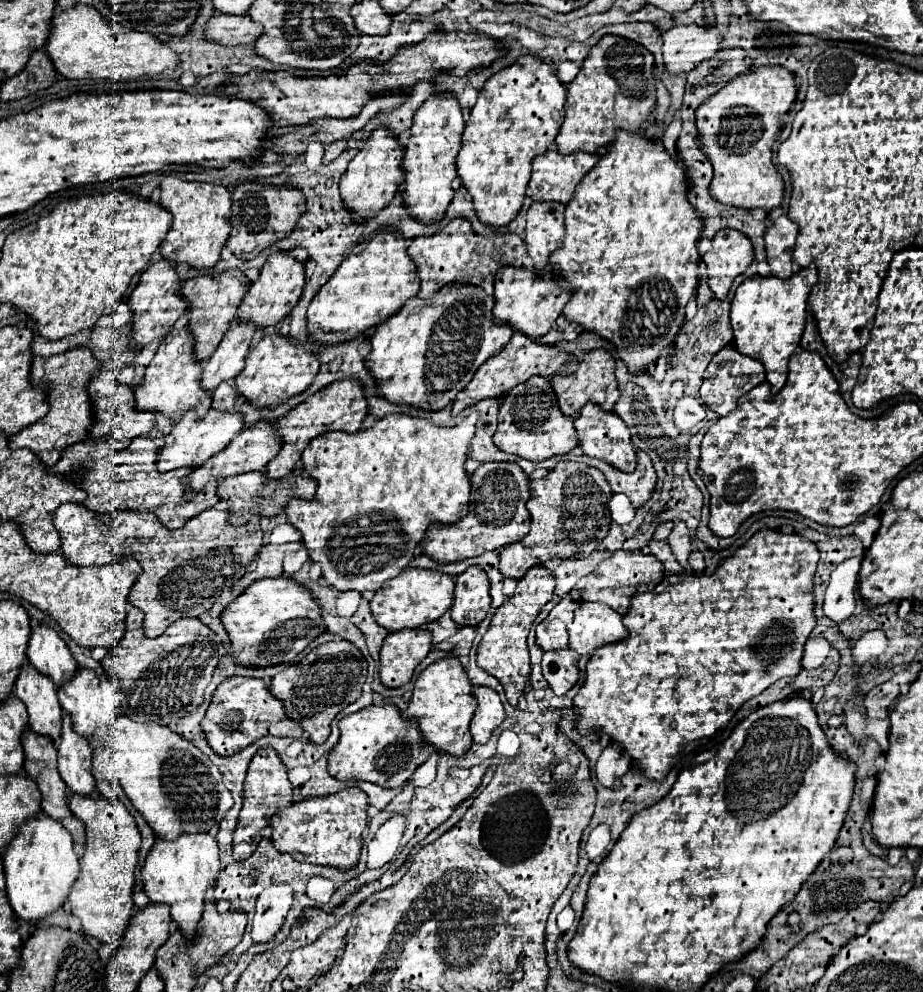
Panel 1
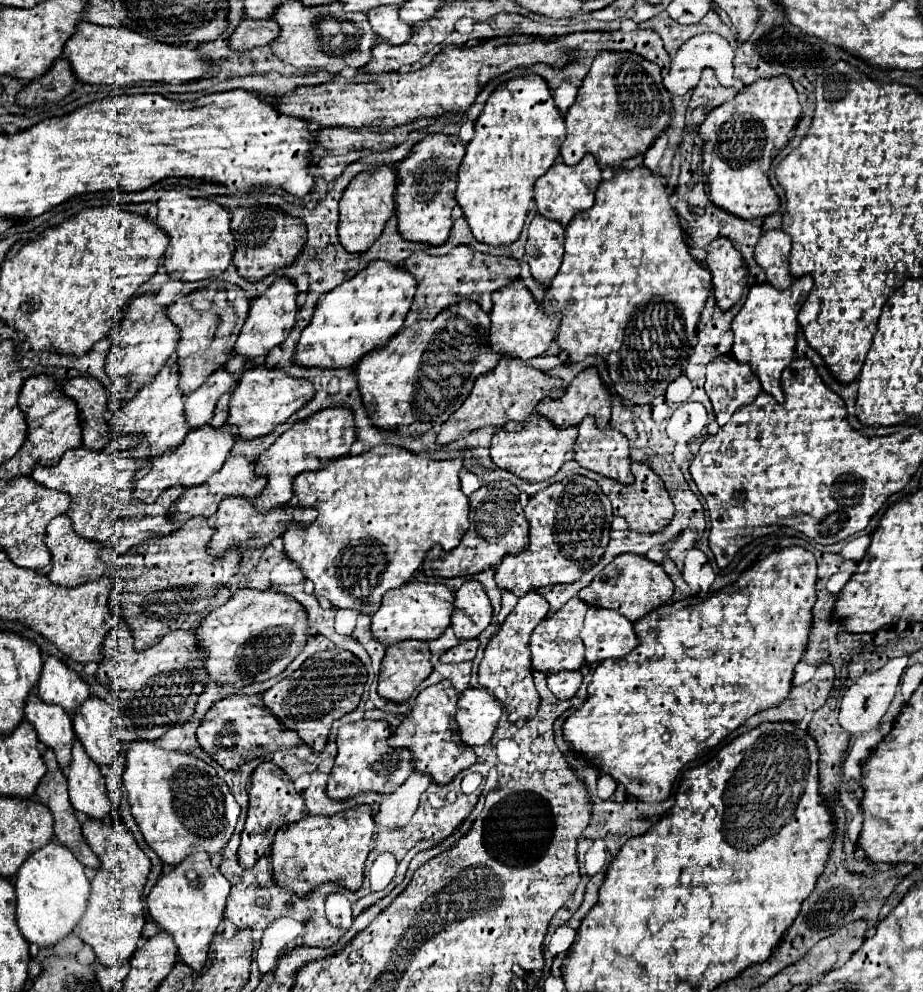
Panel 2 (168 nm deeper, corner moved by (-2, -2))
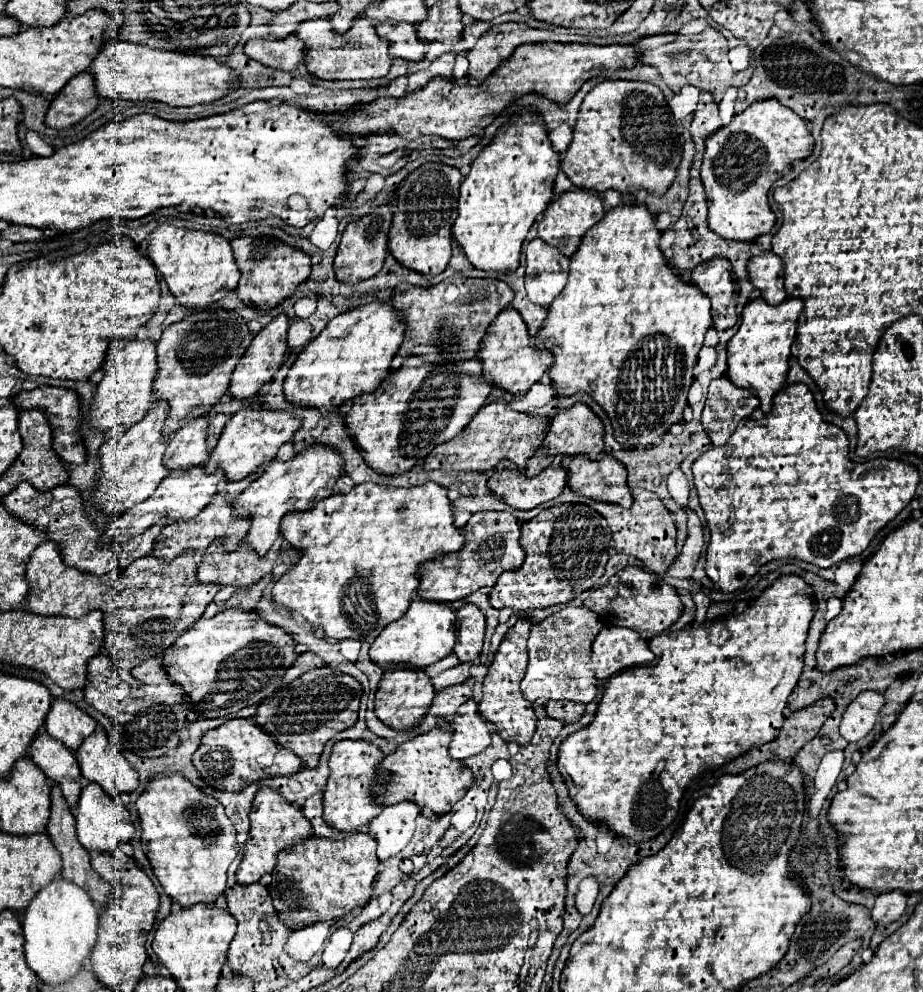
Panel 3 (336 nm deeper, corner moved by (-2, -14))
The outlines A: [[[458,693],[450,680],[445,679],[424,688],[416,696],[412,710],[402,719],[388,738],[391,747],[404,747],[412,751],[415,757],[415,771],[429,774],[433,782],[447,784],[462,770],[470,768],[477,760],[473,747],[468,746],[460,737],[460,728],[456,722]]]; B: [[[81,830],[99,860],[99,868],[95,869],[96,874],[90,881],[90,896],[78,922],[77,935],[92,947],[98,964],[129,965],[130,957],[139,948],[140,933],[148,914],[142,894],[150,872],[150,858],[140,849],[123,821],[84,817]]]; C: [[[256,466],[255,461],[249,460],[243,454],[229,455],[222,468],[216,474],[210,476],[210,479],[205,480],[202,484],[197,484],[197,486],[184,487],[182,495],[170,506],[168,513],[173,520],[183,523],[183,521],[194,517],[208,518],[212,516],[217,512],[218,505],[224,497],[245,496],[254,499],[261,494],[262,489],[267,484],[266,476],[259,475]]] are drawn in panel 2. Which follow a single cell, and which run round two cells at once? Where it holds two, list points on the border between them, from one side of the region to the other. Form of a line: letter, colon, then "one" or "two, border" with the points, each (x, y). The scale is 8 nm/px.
A: one
B: one
C: one

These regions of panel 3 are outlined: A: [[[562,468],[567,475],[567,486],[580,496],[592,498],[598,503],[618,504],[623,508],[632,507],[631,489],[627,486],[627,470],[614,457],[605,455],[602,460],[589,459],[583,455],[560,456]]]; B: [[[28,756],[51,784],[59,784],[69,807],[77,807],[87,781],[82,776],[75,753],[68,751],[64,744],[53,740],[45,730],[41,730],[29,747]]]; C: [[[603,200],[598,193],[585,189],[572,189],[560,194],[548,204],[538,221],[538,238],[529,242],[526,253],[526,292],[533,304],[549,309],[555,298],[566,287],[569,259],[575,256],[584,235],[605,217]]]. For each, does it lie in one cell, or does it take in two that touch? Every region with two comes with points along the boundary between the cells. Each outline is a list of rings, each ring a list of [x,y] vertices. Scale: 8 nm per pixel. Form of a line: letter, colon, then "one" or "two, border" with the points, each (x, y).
A: one
B: one
C: two, border (539, 238), (554, 248), (569, 258)

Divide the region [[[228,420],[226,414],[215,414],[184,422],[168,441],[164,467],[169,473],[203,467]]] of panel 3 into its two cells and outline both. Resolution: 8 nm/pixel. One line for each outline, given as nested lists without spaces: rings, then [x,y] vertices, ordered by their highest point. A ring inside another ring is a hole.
[[[215,414],[210,416],[206,438],[207,451],[209,451],[209,453],[212,453],[212,450],[214,450],[228,420],[229,416],[226,414]]]
[[[210,416],[184,422],[168,441],[164,453],[164,467],[173,471],[188,471],[191,468],[203,467],[206,464],[206,438]]]

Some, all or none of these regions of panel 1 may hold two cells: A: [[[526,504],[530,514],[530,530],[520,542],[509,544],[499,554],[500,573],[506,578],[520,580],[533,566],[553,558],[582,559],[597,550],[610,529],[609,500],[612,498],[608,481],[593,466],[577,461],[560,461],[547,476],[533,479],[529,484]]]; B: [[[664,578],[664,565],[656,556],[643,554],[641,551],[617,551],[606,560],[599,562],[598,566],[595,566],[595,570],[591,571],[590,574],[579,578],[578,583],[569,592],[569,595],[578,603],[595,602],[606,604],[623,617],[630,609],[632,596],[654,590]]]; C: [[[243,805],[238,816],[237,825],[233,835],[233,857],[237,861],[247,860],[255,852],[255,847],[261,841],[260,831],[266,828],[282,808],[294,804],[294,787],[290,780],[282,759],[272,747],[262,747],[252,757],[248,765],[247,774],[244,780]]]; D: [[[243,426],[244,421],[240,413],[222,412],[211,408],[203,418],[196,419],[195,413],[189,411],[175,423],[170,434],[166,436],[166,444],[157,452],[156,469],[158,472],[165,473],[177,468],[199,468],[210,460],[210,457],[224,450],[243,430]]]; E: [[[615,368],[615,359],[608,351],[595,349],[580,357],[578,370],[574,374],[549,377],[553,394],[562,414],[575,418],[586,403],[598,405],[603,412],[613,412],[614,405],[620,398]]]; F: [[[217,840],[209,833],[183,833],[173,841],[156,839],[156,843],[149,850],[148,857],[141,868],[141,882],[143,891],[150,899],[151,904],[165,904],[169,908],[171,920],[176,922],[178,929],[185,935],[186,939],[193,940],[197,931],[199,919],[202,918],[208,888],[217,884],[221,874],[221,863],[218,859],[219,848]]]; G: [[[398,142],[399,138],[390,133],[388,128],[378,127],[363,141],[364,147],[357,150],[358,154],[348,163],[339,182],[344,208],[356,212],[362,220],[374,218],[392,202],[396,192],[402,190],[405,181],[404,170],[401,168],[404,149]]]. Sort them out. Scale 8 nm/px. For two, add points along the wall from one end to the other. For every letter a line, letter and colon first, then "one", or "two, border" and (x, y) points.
A: one
B: one
C: one
D: one
E: one
F: one
G: one

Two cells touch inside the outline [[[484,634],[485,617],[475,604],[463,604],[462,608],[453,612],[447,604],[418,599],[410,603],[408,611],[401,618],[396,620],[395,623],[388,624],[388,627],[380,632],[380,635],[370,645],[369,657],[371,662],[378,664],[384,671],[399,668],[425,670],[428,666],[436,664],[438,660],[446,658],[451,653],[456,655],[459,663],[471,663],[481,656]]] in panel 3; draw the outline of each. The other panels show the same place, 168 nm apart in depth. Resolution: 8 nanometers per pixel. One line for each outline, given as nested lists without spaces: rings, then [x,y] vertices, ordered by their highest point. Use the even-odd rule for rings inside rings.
[[[418,599],[410,603],[408,611],[401,618],[380,632],[370,645],[369,657],[384,671],[399,668],[425,670],[453,653],[456,640],[456,614],[449,605]]]
[[[463,604],[455,612],[457,640],[453,654],[459,663],[471,663],[481,656],[485,634],[485,617],[475,604]]]

